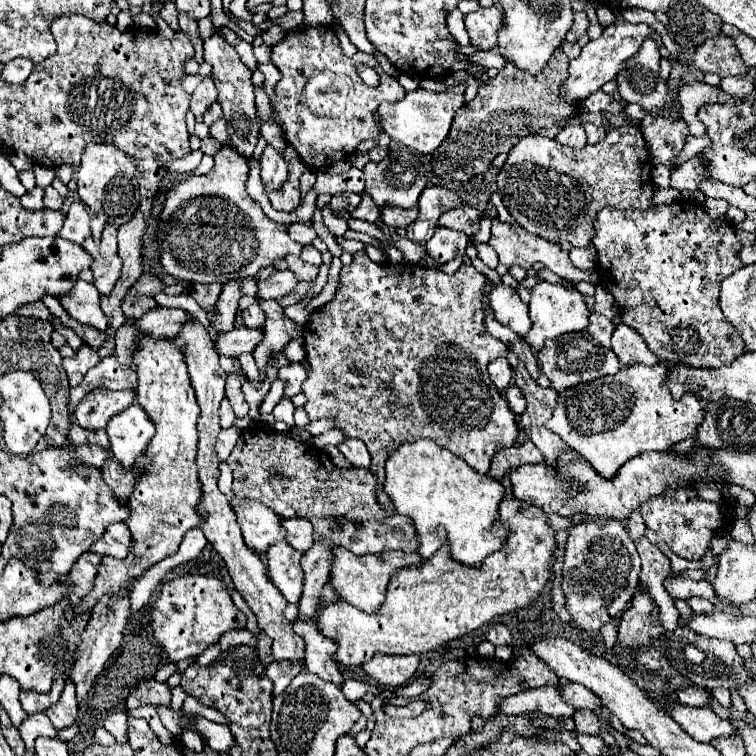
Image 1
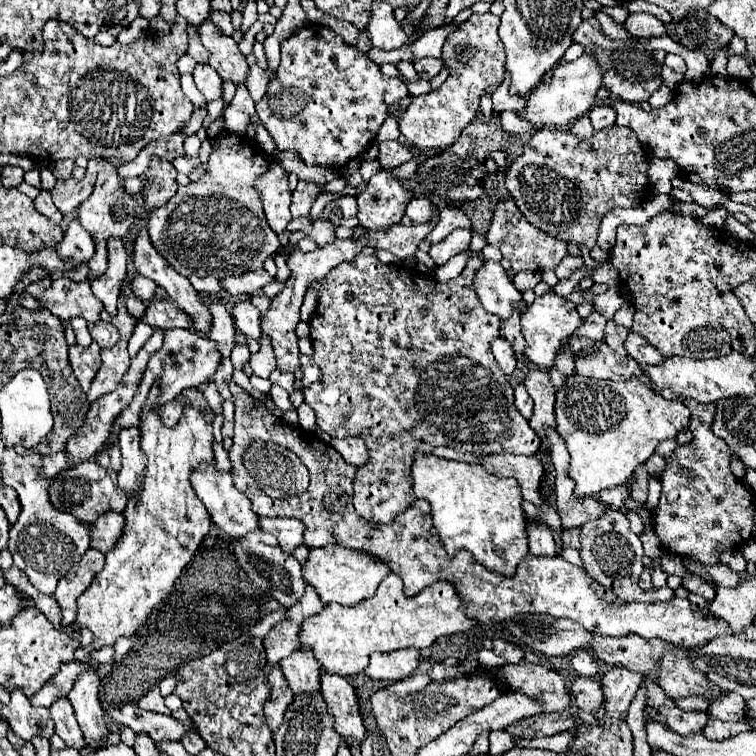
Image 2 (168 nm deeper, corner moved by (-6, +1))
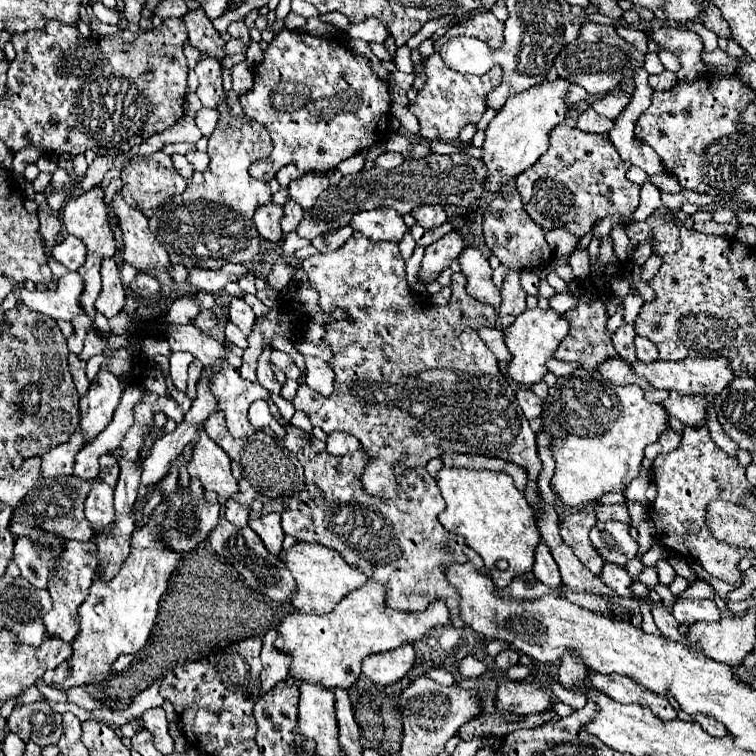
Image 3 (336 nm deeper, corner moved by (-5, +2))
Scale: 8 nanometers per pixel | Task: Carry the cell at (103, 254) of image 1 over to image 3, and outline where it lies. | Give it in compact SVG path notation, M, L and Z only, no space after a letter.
M103 259L101 277L103 277L103 289L95 301L95 309L103 313L107 319L111 319L125 307L125 287L121 283L115 259Z

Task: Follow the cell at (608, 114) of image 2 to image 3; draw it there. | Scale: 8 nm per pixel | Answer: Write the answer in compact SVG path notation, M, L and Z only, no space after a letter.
M615 89L613 93L607 93L607 95L603 95L601 99L593 101L591 107L593 107L599 115L603 115L603 117L607 117L607 119L615 119L615 117L629 105L629 101L631 101L631 95L629 95L627 91Z

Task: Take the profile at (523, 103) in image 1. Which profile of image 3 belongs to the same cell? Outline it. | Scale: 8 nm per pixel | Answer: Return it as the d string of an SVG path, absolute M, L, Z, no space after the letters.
M465 153L453 155L429 155L425 159L407 159L403 165L387 171L381 167L361 169L355 175L345 175L337 185L331 185L311 211L303 213L297 225L297 235L305 239L315 239L321 233L329 233L345 227L351 217L359 211L371 211L381 207L391 207L399 215L424 204L471 205L483 195L485 165L479 159L471 159Z

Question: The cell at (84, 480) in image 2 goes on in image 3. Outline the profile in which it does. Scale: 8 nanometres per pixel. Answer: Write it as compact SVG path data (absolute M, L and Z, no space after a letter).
M53 477L53 479L39 479L33 489L25 495L25 501L13 509L13 517L9 521L9 531L13 539L25 537L25 533L31 533L33 529L59 533L63 539L75 539L75 541L89 541L93 537L93 529L89 523L85 523L83 515L83 503L89 493L91 481L79 481L77 477Z

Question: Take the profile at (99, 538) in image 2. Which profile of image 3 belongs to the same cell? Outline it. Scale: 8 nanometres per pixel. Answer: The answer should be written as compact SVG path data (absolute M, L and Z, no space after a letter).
M99 477L93 481L93 489L89 491L89 497L85 499L85 517L93 525L95 533L105 529L115 517L113 489L105 485L105 481L101 481Z

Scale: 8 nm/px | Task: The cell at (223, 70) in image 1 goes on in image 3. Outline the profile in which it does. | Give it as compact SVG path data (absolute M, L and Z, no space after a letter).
M201 9L187 11L185 17L183 17L183 21L185 21L187 29L189 29L189 39L187 39L189 45L193 45L199 51L205 51L209 57L215 57L219 61L225 57L223 55L225 41L213 29L211 21L205 17L205 13L201 13Z

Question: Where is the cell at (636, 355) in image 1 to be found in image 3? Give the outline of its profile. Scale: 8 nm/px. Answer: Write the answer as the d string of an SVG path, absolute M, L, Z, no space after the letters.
M635 337L635 347L637 347L637 359L643 361L643 363L651 363L651 361L657 361L659 353L657 353L657 347L645 339L645 337Z

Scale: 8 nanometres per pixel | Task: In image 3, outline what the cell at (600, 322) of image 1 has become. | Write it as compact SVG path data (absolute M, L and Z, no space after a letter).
M623 325L623 327L619 327L619 329L613 333L613 345L615 345L619 357L625 359L627 363L637 361L637 357L635 357L635 345L633 345L633 337L635 337L635 335L637 335L637 333L635 333L633 325Z

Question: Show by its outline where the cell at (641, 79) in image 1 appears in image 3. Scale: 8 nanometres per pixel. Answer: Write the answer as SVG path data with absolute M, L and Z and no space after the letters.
M587 21L581 27L581 35L573 43L569 43L565 49L561 49L553 65L561 79L567 79L569 83L583 87L589 95L605 95L613 91L623 77L631 77L633 69L641 67L643 61L645 61L645 55L639 53L631 43L621 39L615 27Z

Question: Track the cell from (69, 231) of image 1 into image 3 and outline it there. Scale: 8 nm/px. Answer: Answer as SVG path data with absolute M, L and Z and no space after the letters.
M67 235L59 245L55 245L53 249L53 257L65 265L69 271L77 271L83 261L85 261L85 255L87 255L87 249L83 245L81 239L73 237L73 235Z

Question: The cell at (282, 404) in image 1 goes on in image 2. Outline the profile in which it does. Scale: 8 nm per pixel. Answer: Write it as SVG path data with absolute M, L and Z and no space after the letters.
M272 386L270 396L272 396L272 400L274 400L276 408L280 408L282 412L288 412L288 410L292 410L292 408L294 408L294 406L292 406L292 402L290 402L290 398L288 398L288 392L286 392L286 390L282 390L280 386Z

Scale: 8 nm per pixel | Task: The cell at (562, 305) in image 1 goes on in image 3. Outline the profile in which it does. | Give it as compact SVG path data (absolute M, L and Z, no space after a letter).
M537 307L537 309L527 309L525 313L521 313L513 325L503 327L501 331L503 331L505 345L511 353L511 361L507 363L509 377L521 385L533 385L533 383L539 383L543 379L543 375L547 373L545 361L549 357L553 357L553 351L557 351L559 343L567 337L569 323L553 309L541 311Z

